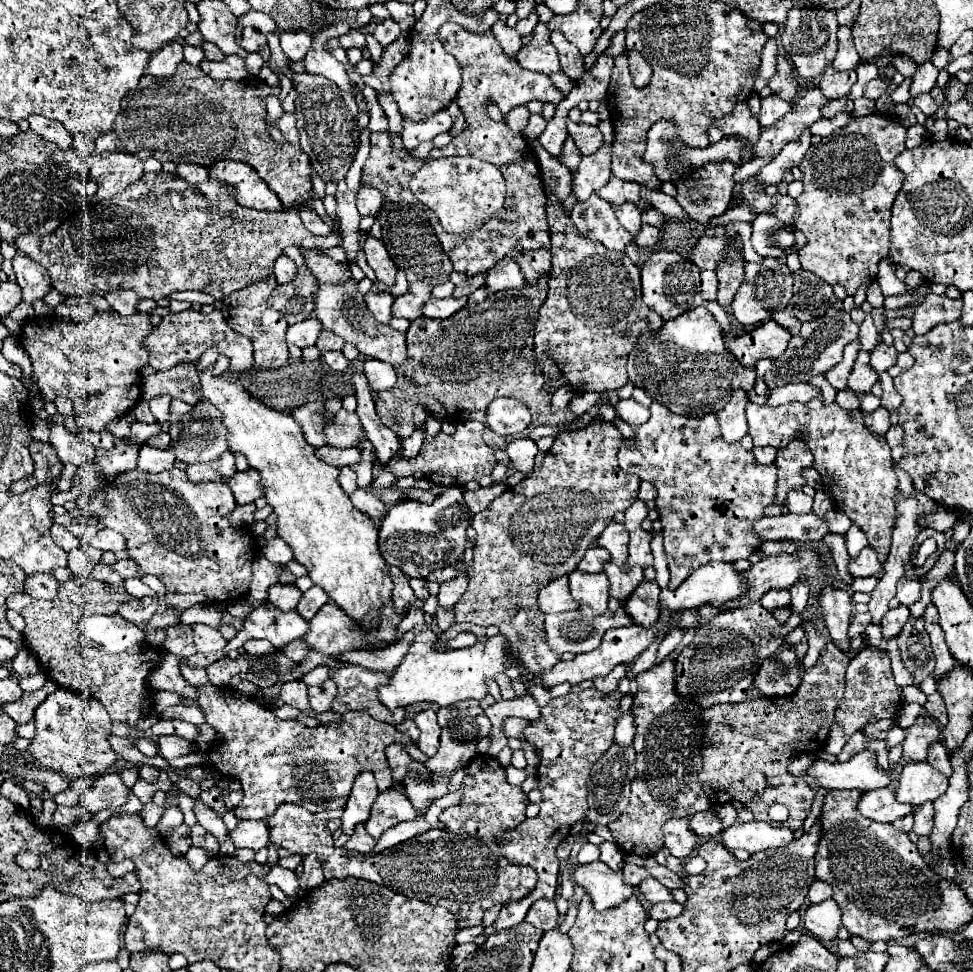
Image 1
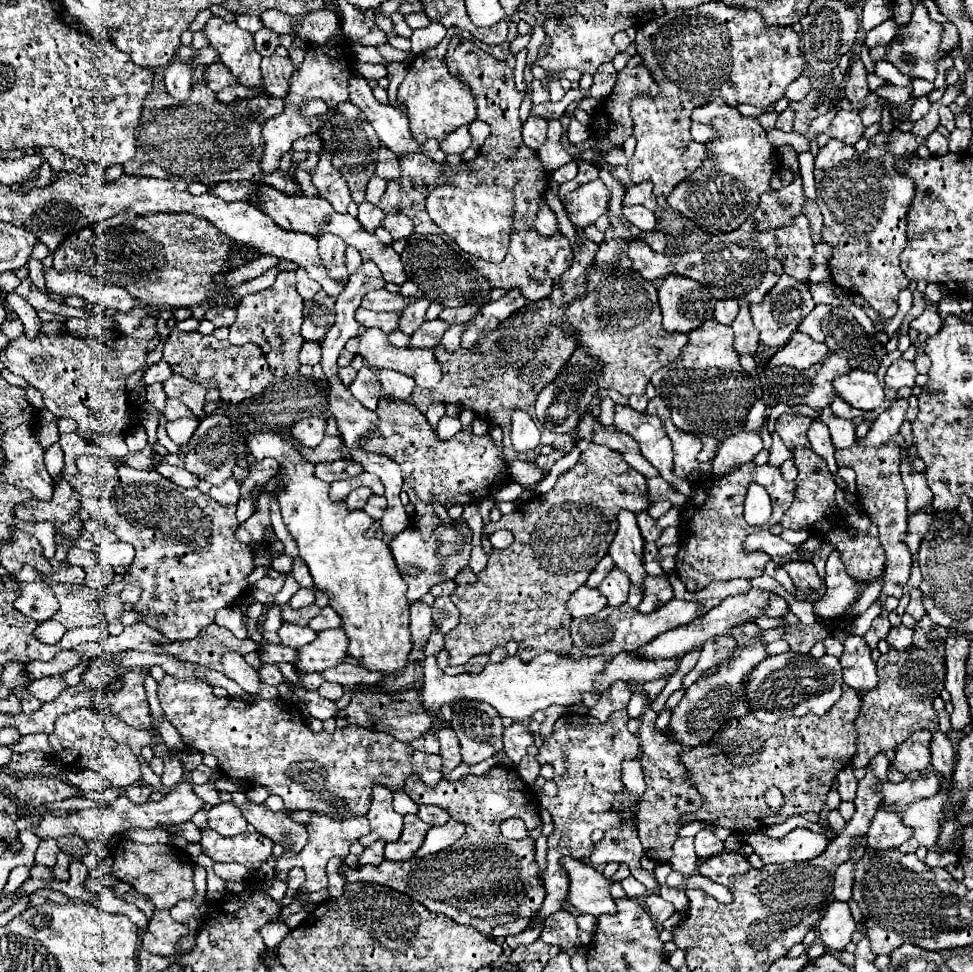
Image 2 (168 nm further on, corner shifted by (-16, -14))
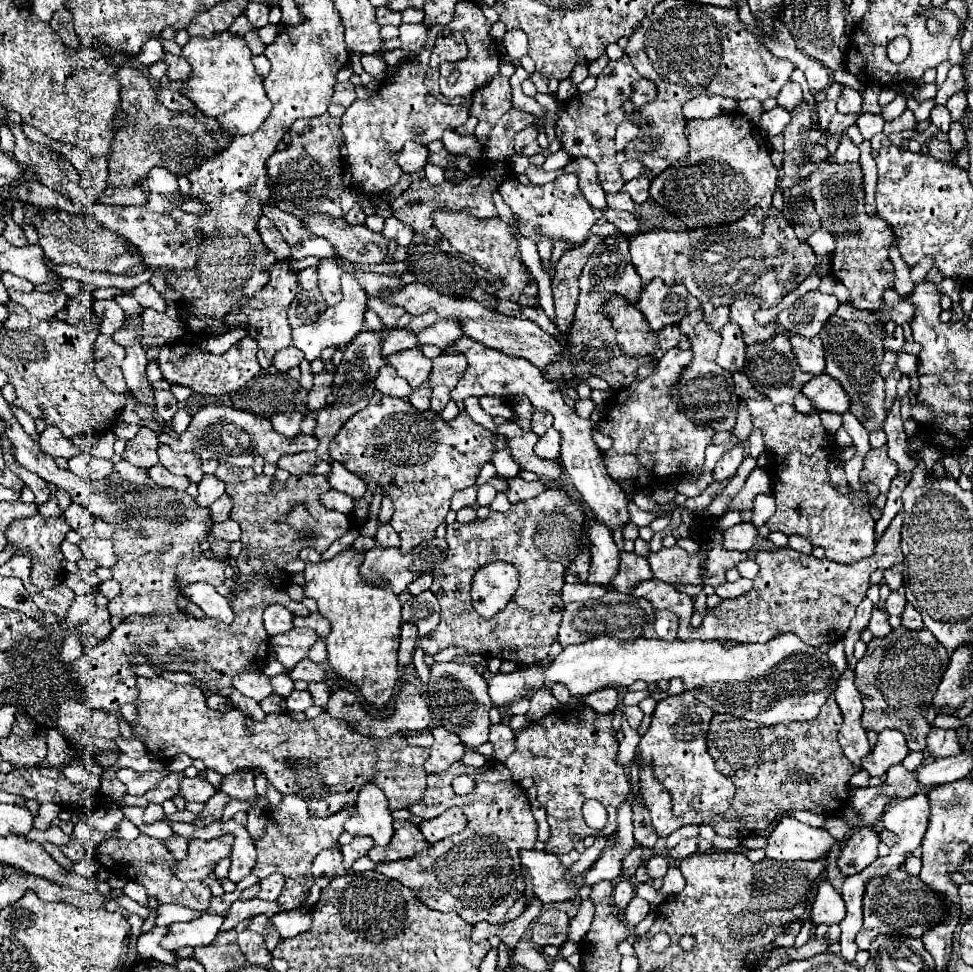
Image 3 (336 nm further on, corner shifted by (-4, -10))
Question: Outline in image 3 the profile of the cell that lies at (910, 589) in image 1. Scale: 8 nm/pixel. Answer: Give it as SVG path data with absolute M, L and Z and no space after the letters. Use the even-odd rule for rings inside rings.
M896 589L888 595L886 599L886 613L888 615L900 615L900 611L904 609L906 597L904 597L904 589Z

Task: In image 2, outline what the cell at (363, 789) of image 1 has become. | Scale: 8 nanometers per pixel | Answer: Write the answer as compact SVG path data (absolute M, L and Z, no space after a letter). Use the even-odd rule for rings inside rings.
M384 785L372 787L372 805L368 811L370 833L360 839L364 847L382 839L382 841L396 841L402 831L402 815L392 809L392 791Z

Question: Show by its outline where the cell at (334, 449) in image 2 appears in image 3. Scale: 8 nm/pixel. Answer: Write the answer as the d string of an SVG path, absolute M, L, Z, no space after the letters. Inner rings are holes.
M200 407L192 413L192 421L188 429L182 435L160 435L162 443L168 443L174 451L194 451L202 461L214 459L218 463L230 463L236 467L252 467L254 455L264 457L268 463L276 463L282 455L302 453L302 451L314 451L318 447L314 435L296 435L296 437L284 437L278 435L270 421L266 417L254 415L250 411L234 409L234 407Z

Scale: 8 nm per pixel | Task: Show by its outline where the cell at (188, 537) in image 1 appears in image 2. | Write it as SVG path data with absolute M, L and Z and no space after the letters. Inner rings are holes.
M118 467L118 473L110 479L96 479L82 473L62 477L82 495L80 505L92 519L98 519L120 541L132 543L136 549L124 583L142 587L134 611L142 611L144 623L164 633L168 641L196 637L214 621L220 609L240 603L248 593L254 553L236 539L240 525L236 505L216 503L196 487L178 487L154 469L136 471L132 467Z

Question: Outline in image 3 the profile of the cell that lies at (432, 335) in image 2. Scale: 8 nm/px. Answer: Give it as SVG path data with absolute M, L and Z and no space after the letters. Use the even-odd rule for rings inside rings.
M392 329L382 343L382 357L388 357L412 347L416 347L416 333L404 331L404 329Z

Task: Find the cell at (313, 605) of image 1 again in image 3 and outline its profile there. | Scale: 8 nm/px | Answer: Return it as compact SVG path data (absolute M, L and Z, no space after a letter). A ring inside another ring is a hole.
M310 613L308 617L294 617L294 627L310 627L318 633L320 639L326 639L328 637L328 631L330 631L330 625L328 625L328 619L324 619L322 615L318 613Z

